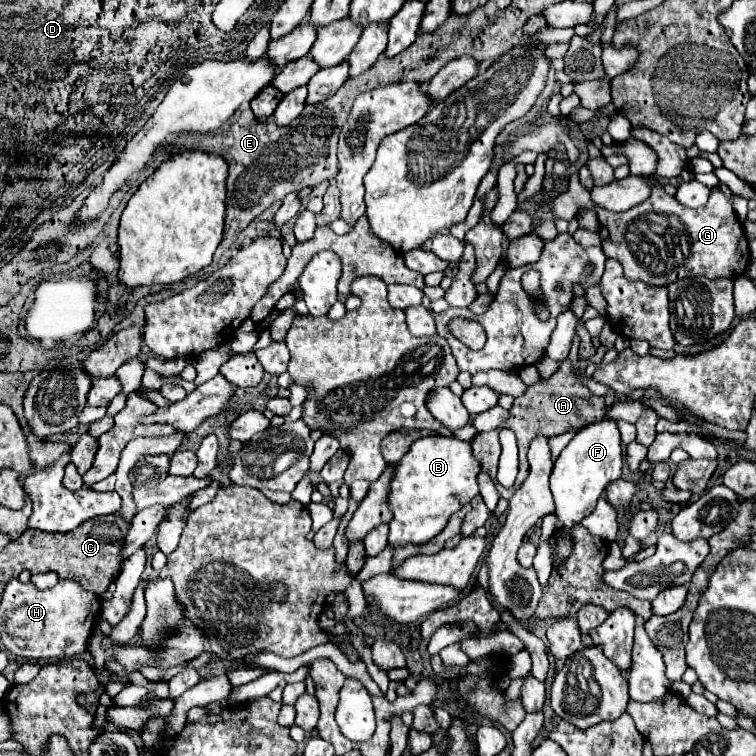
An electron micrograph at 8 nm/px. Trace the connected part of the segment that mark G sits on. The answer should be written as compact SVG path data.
M578 175L570 177L570 187L558 197L548 197L542 207L552 209L554 217L570 221L578 207L588 207L598 213L602 251L608 259L616 259L624 267L624 275L630 281L644 281L648 285L670 285L686 277L708 277L708 279L736 279L746 273L750 263L750 249L744 229L732 209L732 203L724 193L714 187L708 203L700 209L688 209L674 197L666 195L664 189L654 183L652 195L636 207L612 213L598 209L590 201L588 189L582 187Z

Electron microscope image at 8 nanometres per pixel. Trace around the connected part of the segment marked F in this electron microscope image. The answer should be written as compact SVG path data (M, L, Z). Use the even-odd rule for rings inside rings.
M604 419L590 427L580 429L574 439L562 449L558 461L554 463L550 475L550 491L554 495L554 515L556 525L552 537L556 539L554 555L556 563L568 559L572 551L572 527L576 527L586 515L590 515L596 507L598 497L610 481L620 479L622 475L622 447L620 447L620 431L614 419Z

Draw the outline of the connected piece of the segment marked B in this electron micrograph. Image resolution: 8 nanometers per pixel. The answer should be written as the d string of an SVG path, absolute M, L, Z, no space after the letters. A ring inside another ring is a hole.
M420 437L410 445L410 451L402 457L402 461L396 465L394 479L390 483L390 509L394 513L394 519L390 521L390 547L406 545L406 543L426 543L432 537L436 537L444 525L448 523L450 515L456 513L464 503L470 503L478 493L478 477L480 463L472 455L472 447L466 441L460 441L456 437Z

